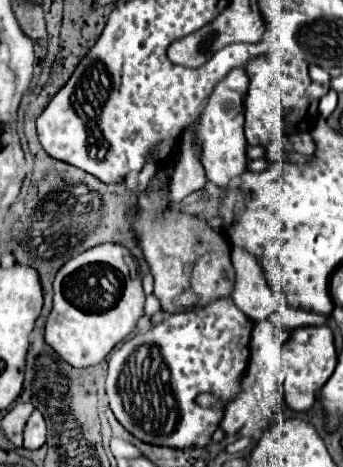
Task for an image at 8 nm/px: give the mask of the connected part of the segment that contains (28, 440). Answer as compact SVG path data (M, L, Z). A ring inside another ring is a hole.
M34 411L24 429L24 447L38 449L44 443L46 443L46 421L40 415L40 411Z

